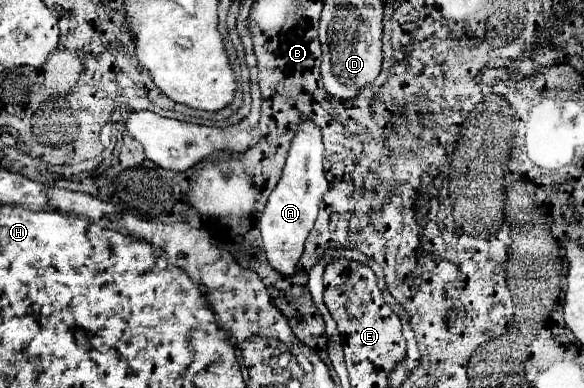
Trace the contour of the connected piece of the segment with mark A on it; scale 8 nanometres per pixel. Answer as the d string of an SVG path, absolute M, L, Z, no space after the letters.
M300 115L296 125L294 139L290 143L288 159L282 171L282 177L276 189L270 193L264 215L260 219L262 243L268 257L268 263L280 271L282 275L292 275L294 267L304 251L304 241L314 227L318 217L318 207L328 191L328 181L324 177L324 145L322 145L322 131L320 127L306 115Z

